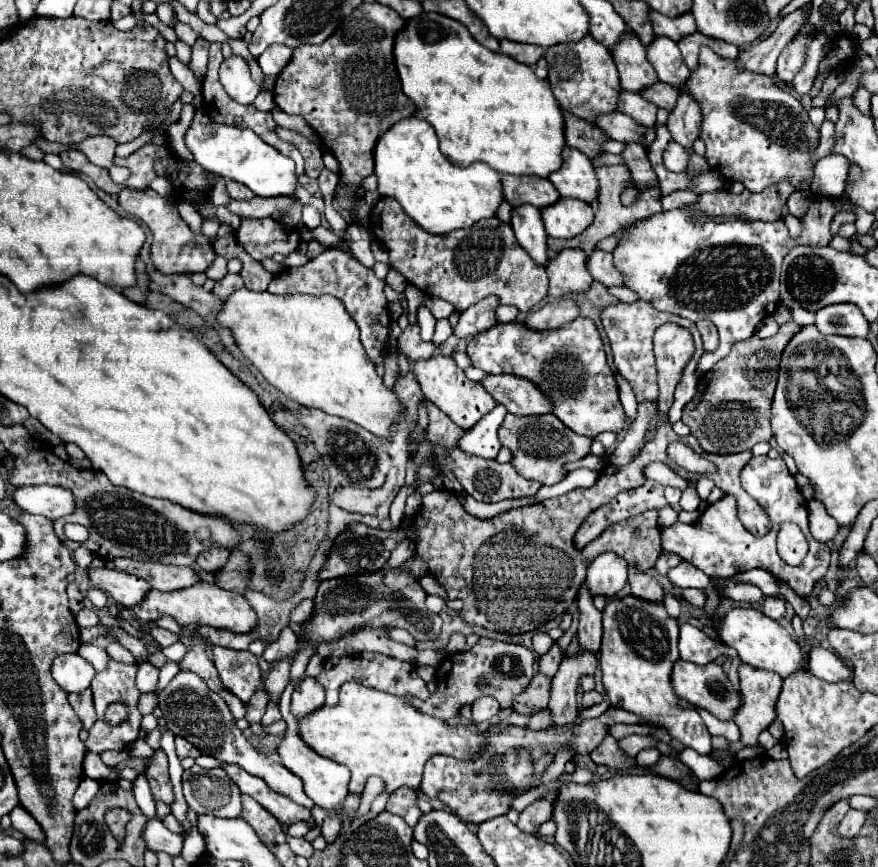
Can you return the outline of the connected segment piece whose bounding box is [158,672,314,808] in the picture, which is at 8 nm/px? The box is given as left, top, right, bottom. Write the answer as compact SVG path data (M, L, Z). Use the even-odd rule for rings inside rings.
M178 672L172 678L172 682L162 690L158 700L160 700L160 708L164 712L164 718L166 718L166 728L172 730L176 736L188 738L188 742L198 746L198 750L202 754L214 756L220 762L238 764L248 774L262 778L264 782L268 782L270 788L278 790L280 794L286 794L288 798L292 798L300 806L304 806L304 808L312 808L314 806L314 802L304 792L304 782L298 776L290 774L290 770L286 770L282 764L270 762L262 752L254 750L246 742L242 730L236 728L236 720L230 714L226 702L216 692L212 692L202 678L198 678L192 672Z

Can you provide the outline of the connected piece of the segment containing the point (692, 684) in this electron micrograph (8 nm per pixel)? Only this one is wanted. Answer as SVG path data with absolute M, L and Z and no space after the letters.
M676 660L674 668L672 668L670 682L672 682L674 692L680 698L692 702L698 708L706 708L710 714L714 714L720 720L732 720L734 712L740 706L738 692L732 688L728 676L722 672L722 666L716 666L714 662L698 666L698 664L692 664L692 662L686 662L686 660Z

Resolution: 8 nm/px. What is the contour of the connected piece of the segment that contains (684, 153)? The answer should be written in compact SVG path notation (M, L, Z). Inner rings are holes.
M670 142L668 148L664 150L664 166L672 172L684 172L688 164L690 164L690 150L676 142Z

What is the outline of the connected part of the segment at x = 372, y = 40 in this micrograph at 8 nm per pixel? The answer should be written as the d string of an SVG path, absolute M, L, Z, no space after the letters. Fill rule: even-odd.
M362 2L360 18L356 10L346 22L348 28L338 28L322 44L294 48L292 60L276 78L274 102L280 110L302 116L336 156L340 162L340 180L348 184L346 190L336 190L336 198L342 208L350 210L350 200L356 196L354 188L374 172L370 150L374 150L378 134L386 126L416 114L416 106L408 102L400 88L392 54L394 34L404 26L404 20L388 6ZM350 56L352 62L348 62Z

